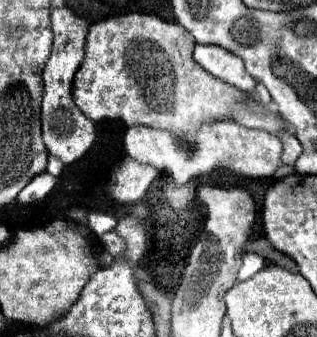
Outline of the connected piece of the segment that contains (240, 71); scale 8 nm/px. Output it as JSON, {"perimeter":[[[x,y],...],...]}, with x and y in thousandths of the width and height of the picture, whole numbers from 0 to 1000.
{"perimeter":[[[615,136],[615,184],[628,184],[659,220],[685,226],[691,237],[773,267],[773,273],[804,273],[804,231],[779,220],[773,190],[760,184],[754,166],[729,160],[710,142],[691,136]]]}

